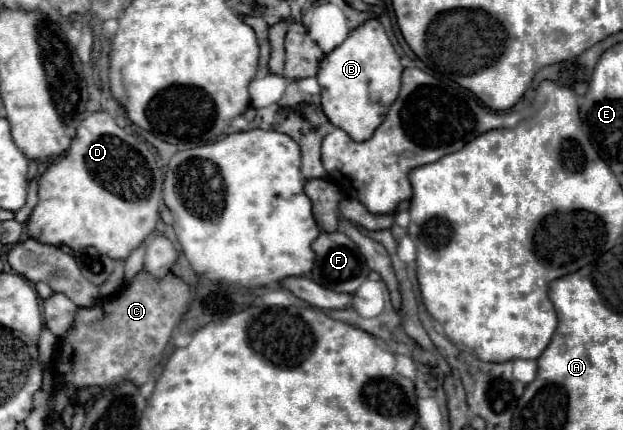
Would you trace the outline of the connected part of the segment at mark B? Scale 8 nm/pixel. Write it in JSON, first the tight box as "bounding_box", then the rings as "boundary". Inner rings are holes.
{"bounding_box":[317,19,403,141],"boundary":[[[369,19],[359,25],[337,49],[327,53],[319,65],[317,81],[323,89],[321,105],[327,119],[349,133],[353,141],[367,141],[385,119],[389,105],[397,99],[401,89],[403,67],[395,53],[383,25]]]}

